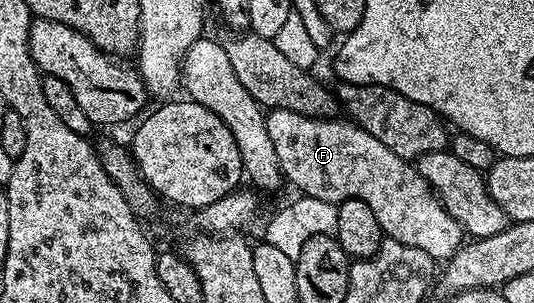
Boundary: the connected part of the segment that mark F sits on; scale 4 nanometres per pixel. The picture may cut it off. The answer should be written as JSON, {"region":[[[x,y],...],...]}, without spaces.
{"region":[[[271,109],[266,113],[266,126],[268,135],[272,135],[272,147],[276,147],[276,153],[280,159],[285,180],[290,181],[299,190],[299,194],[316,200],[347,201],[348,199],[360,199],[372,207],[379,221],[383,234],[389,240],[399,241],[408,247],[420,247],[435,262],[442,263],[449,259],[457,249],[464,244],[464,230],[452,215],[443,207],[442,200],[435,195],[430,184],[418,174],[417,168],[411,162],[400,159],[376,135],[368,135],[349,119],[327,119],[324,117],[305,117],[293,114],[292,111]]]}

